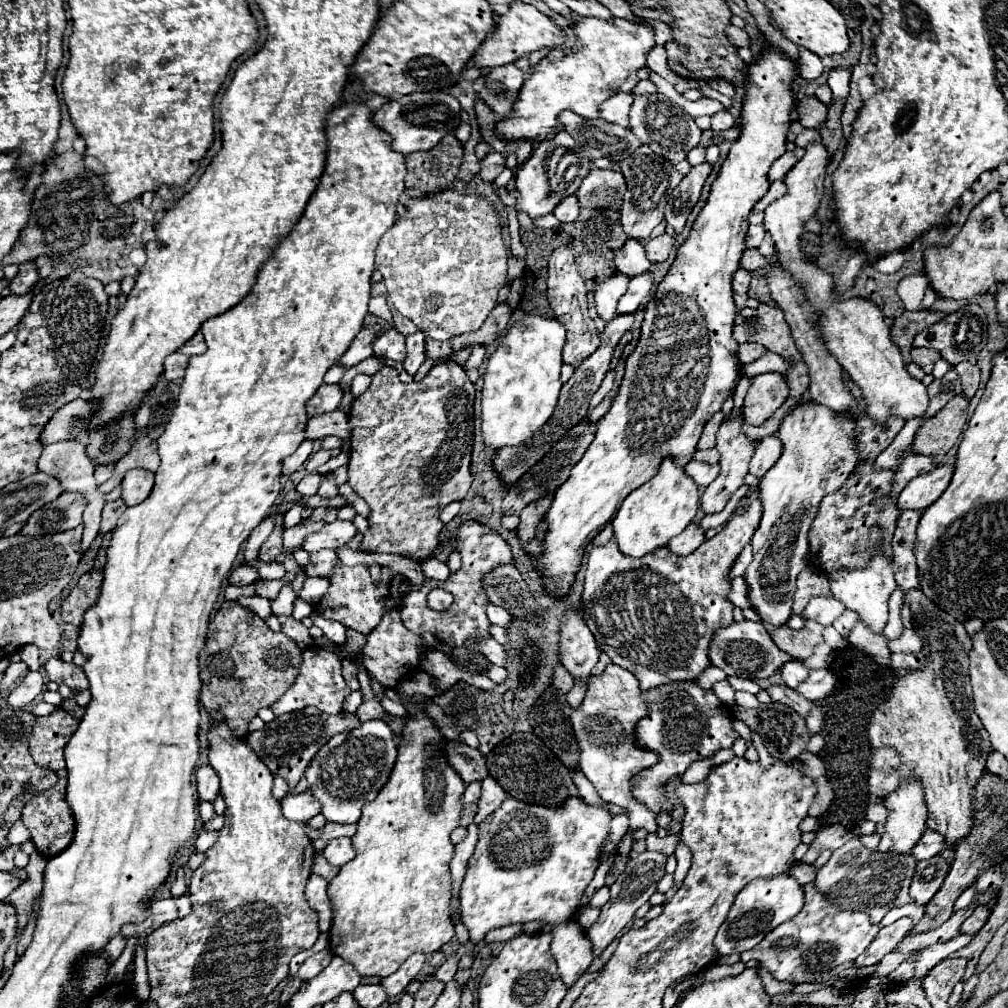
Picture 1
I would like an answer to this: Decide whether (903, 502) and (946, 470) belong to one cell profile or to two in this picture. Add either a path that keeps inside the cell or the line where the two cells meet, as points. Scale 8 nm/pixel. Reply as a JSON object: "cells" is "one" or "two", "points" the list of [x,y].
{"cells":"one","points":[[921,486]]}

